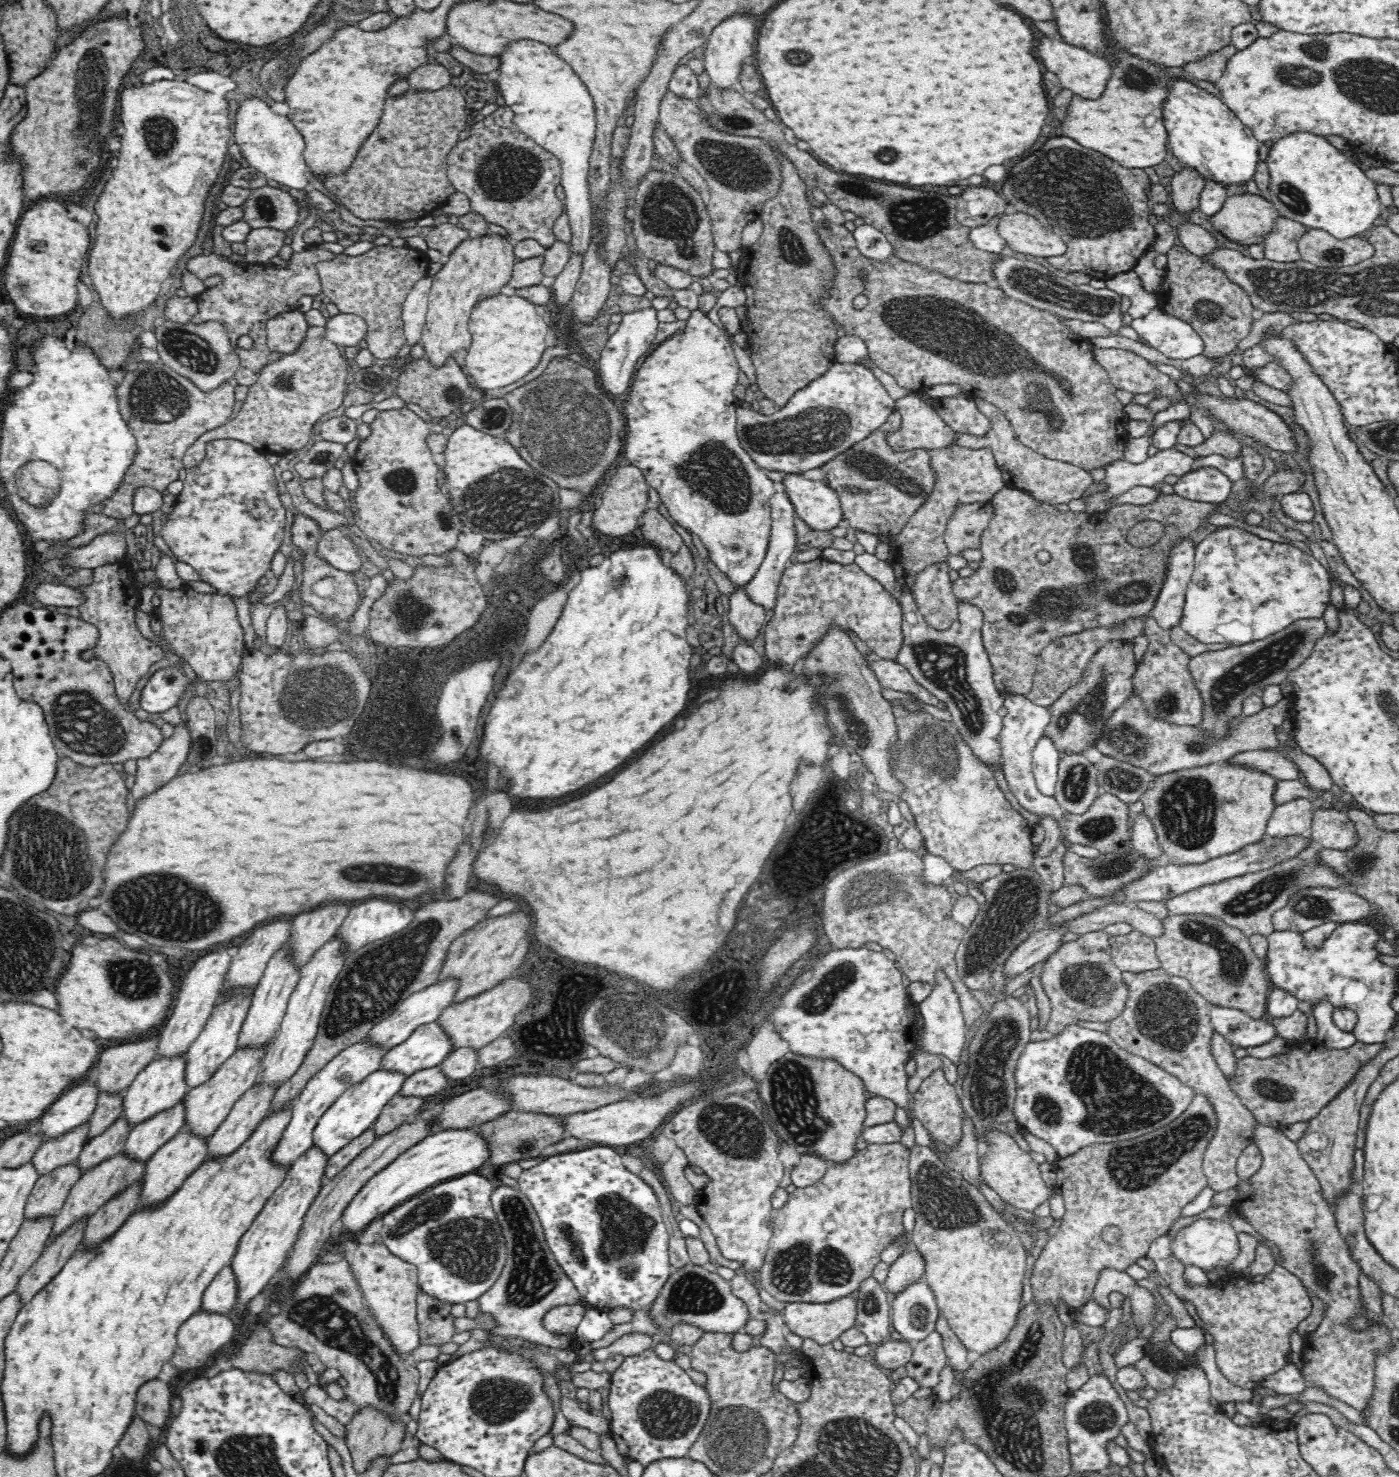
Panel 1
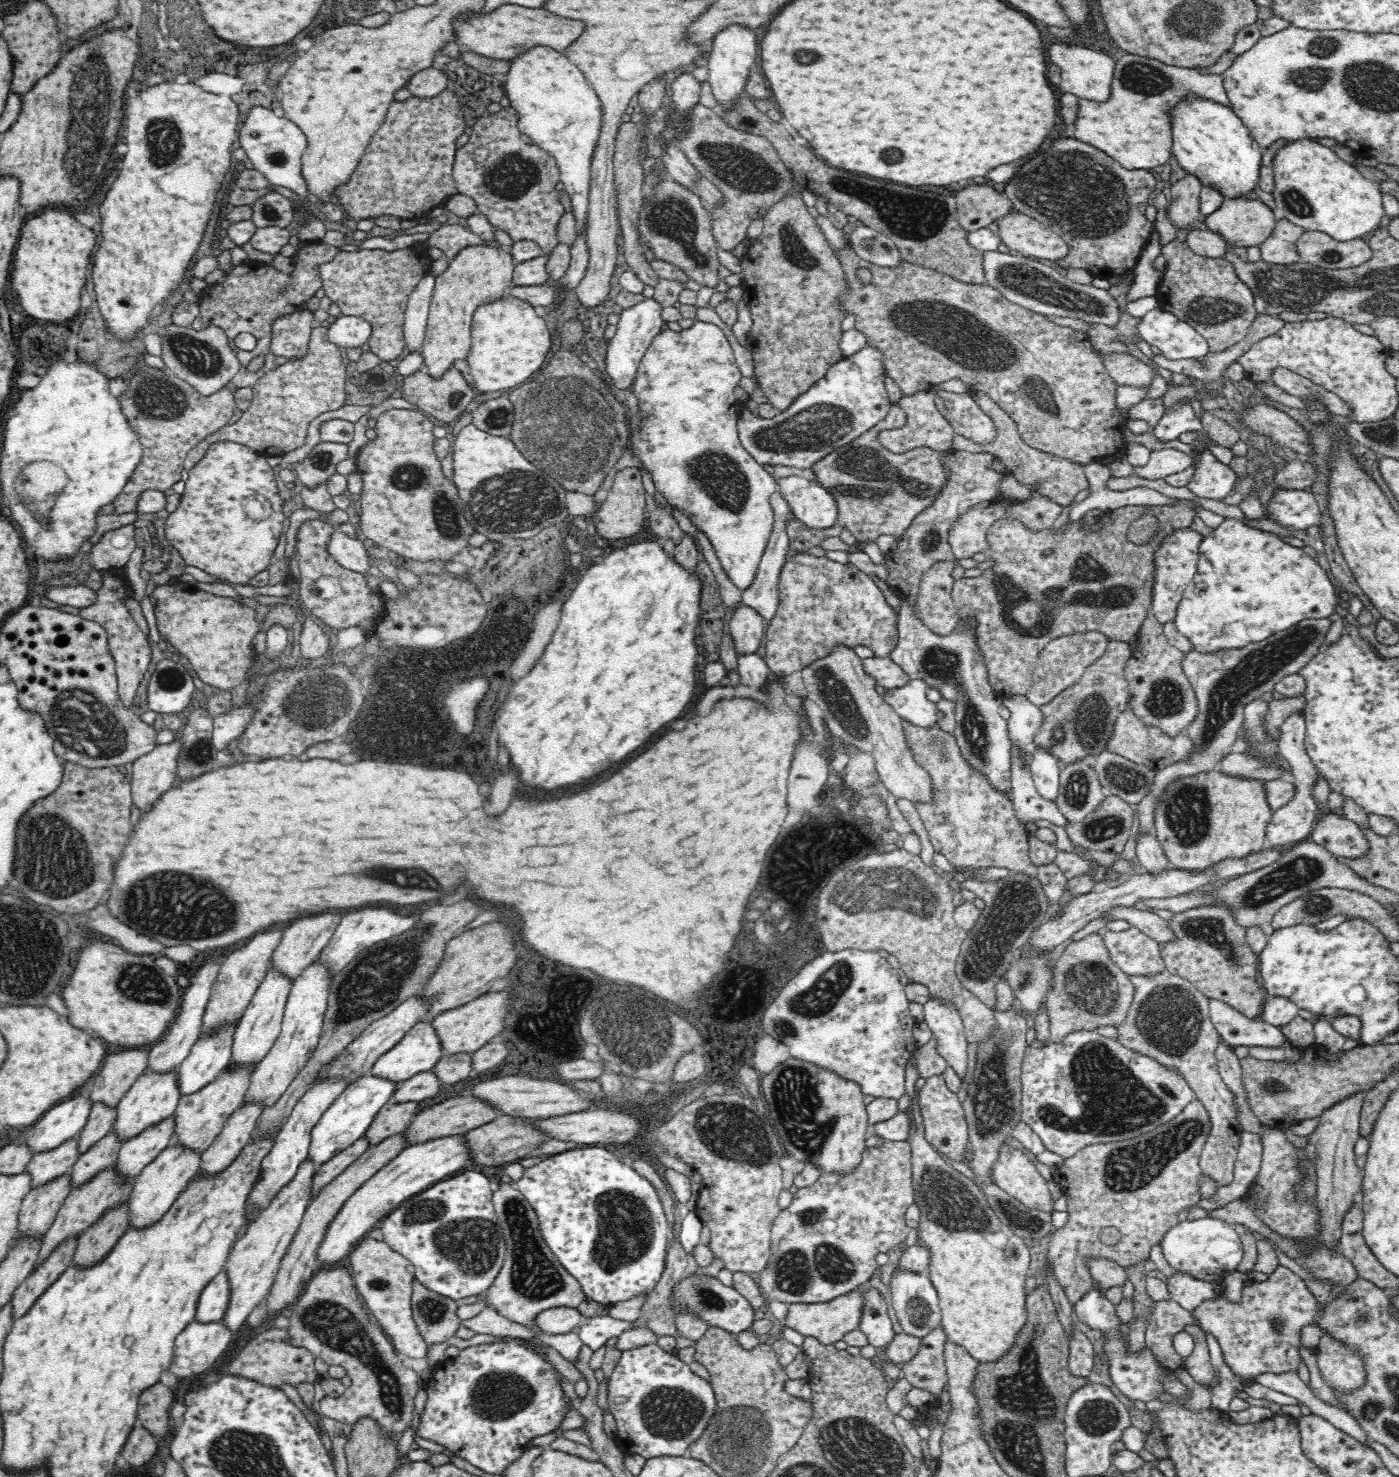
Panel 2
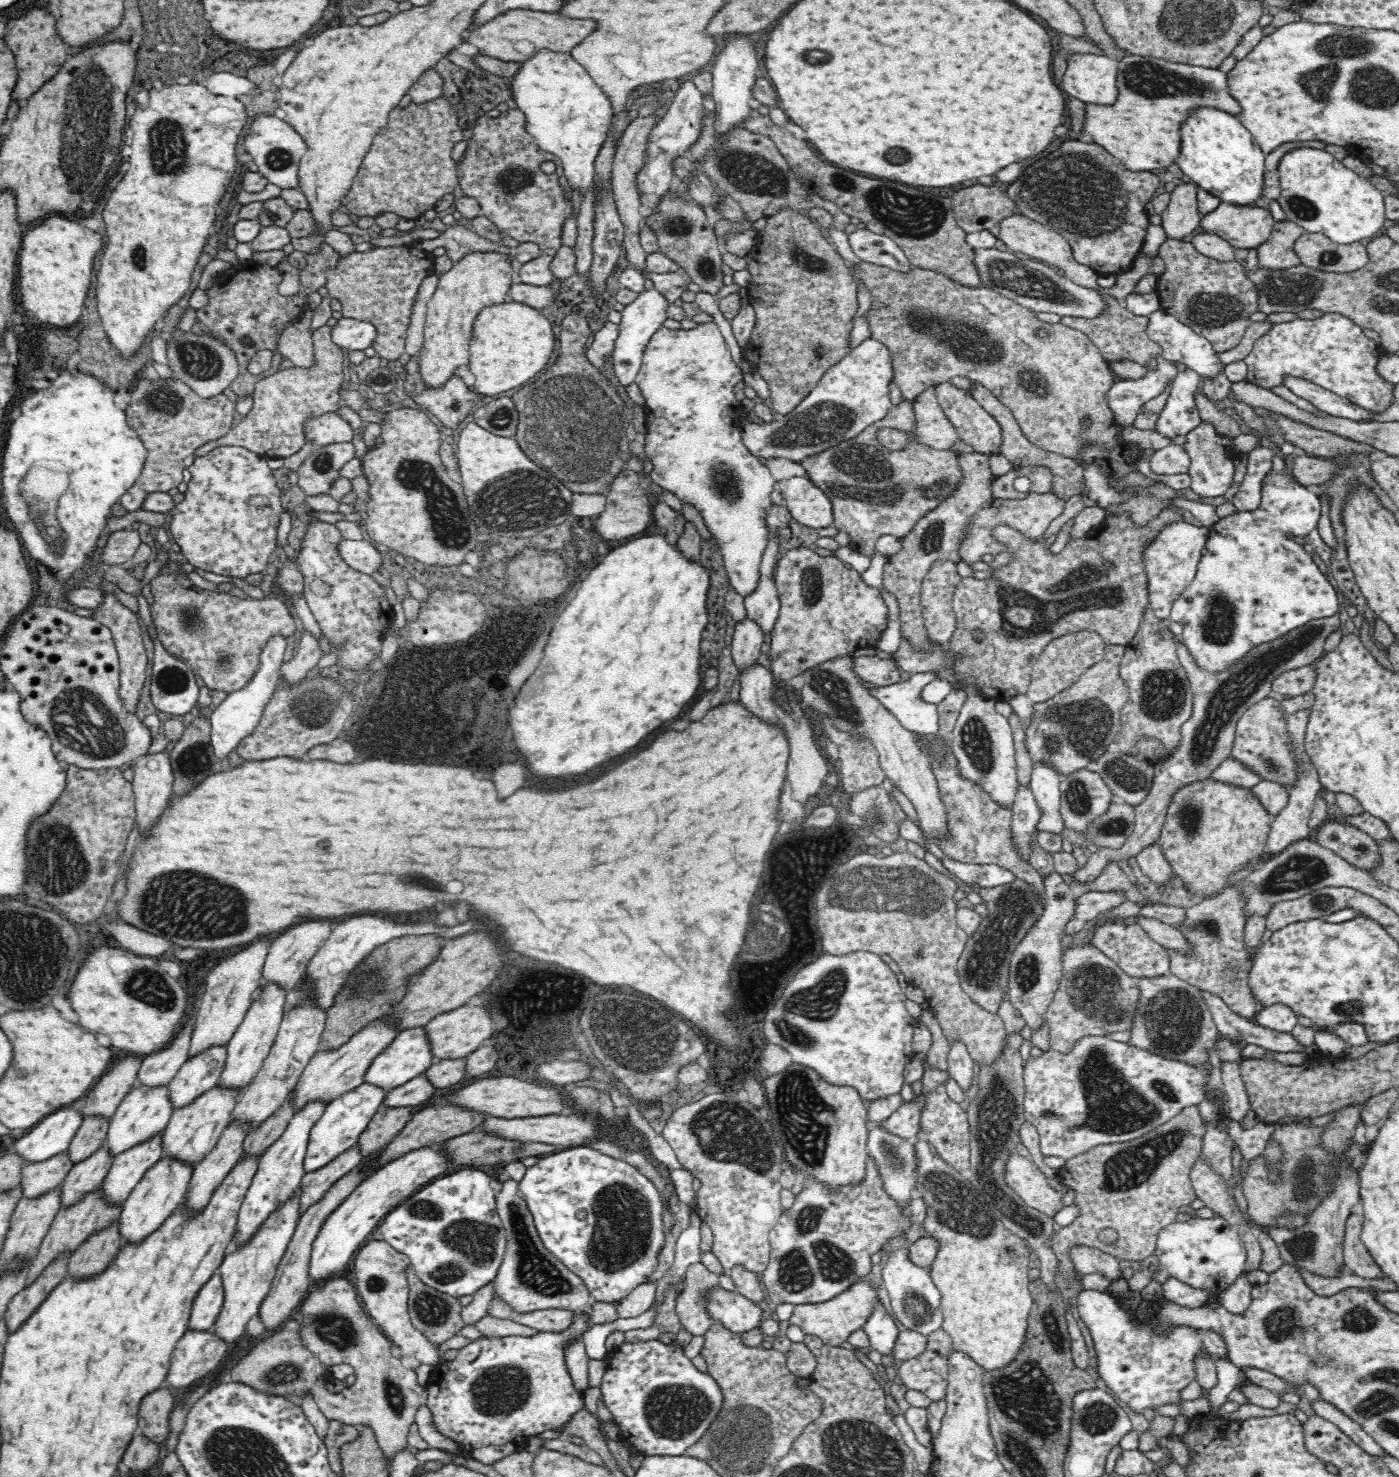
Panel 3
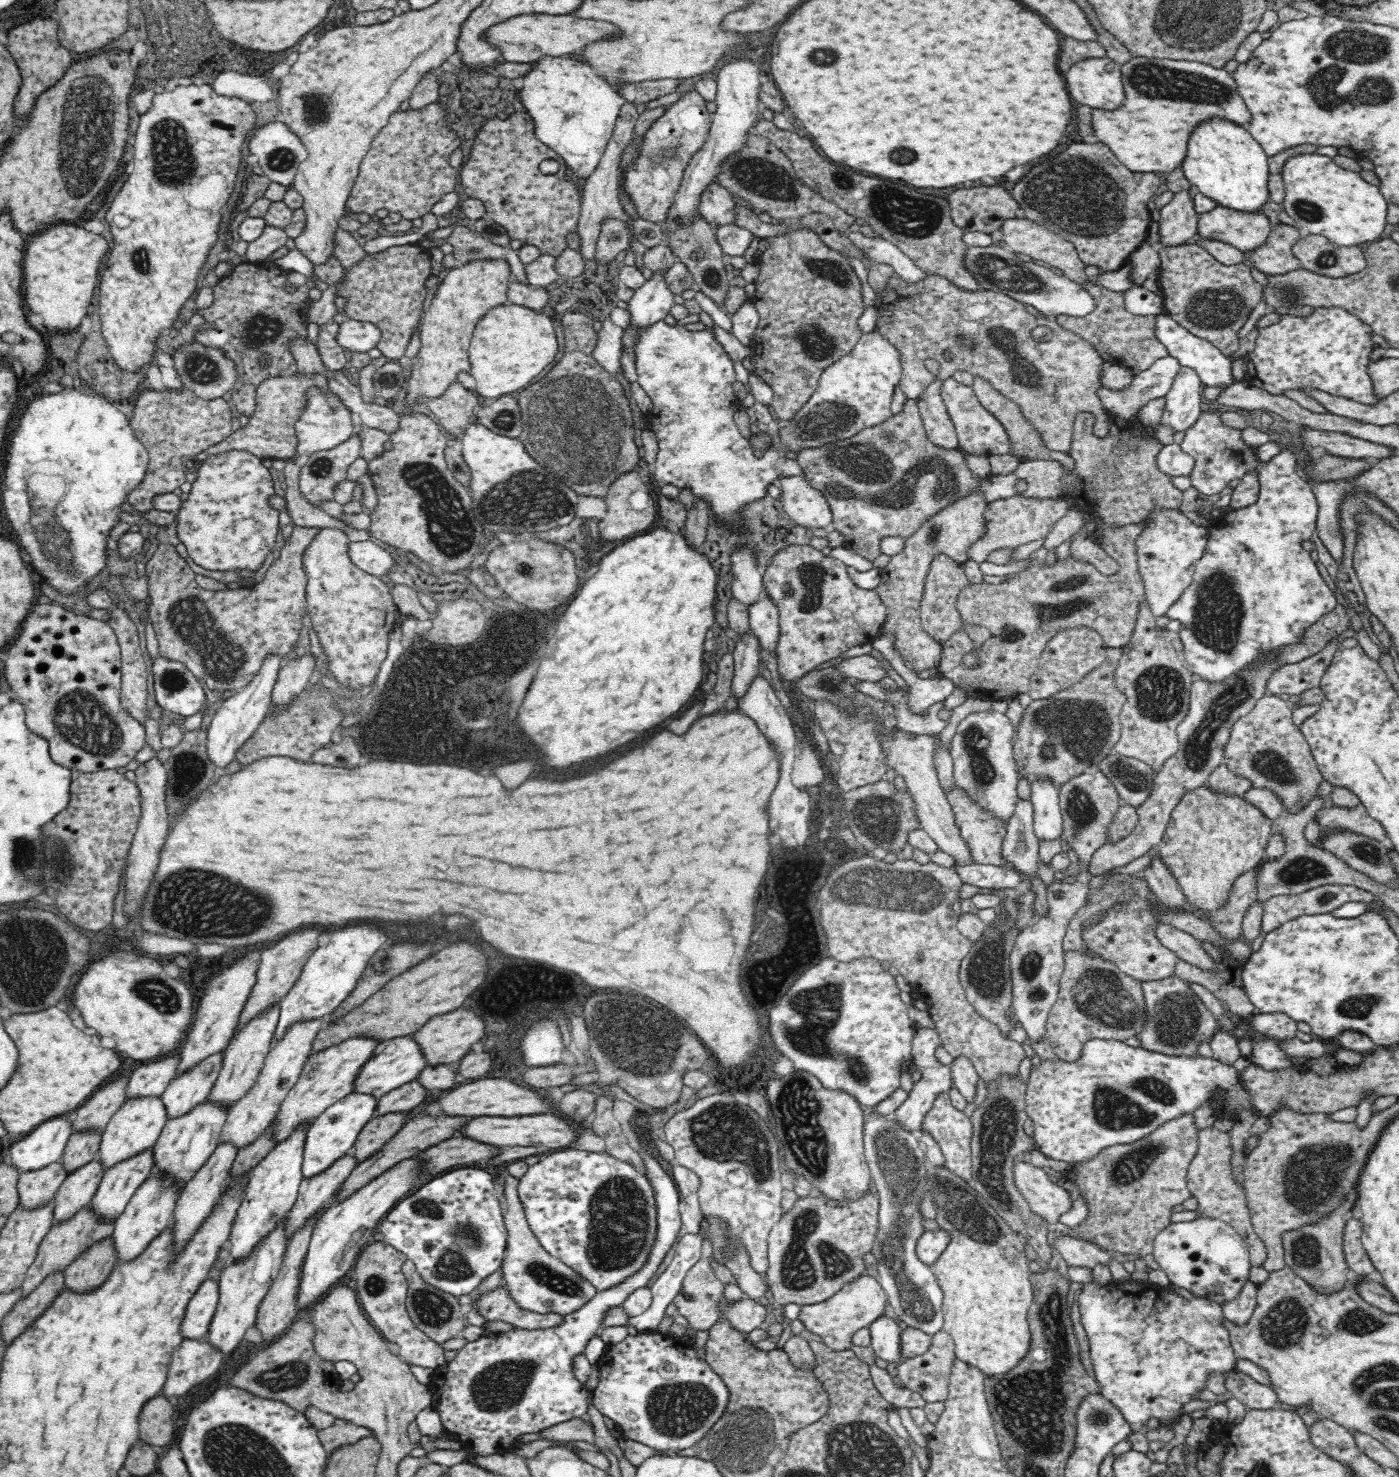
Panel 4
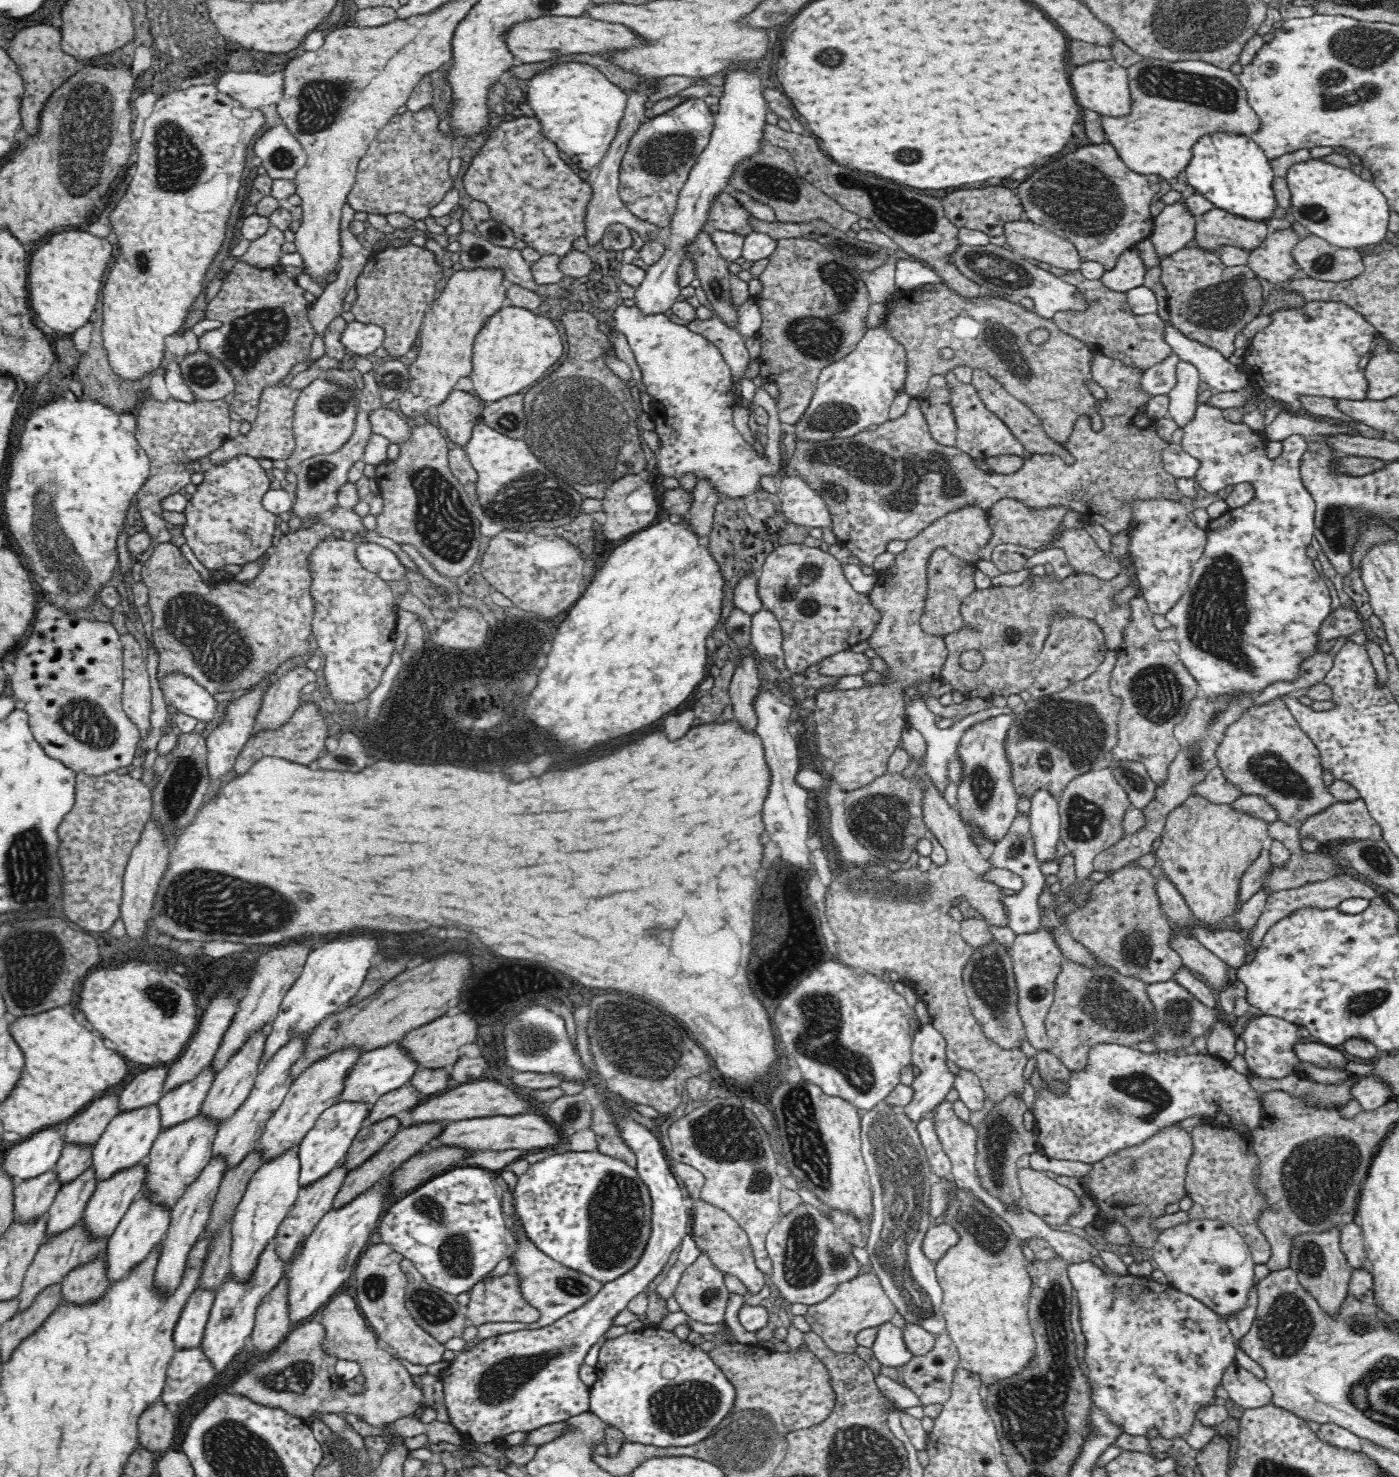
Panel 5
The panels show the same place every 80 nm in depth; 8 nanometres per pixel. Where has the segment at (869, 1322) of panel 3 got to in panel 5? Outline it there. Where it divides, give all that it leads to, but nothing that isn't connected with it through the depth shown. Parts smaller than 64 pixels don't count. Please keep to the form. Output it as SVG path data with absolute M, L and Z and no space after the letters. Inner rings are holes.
M890 1321L876 1326L876 1340L871 1347L878 1362L884 1366L898 1369L913 1358L904 1343L903 1330Z

